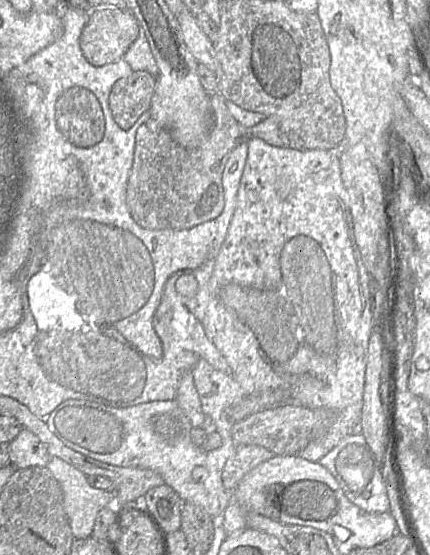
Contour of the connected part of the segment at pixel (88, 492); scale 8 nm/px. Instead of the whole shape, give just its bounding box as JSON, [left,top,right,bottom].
[47,457,114,539]

